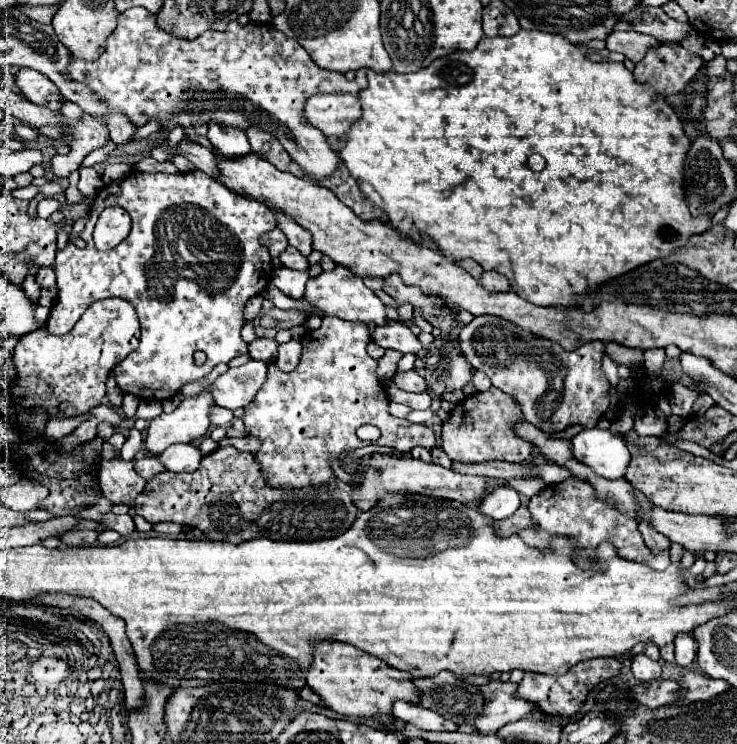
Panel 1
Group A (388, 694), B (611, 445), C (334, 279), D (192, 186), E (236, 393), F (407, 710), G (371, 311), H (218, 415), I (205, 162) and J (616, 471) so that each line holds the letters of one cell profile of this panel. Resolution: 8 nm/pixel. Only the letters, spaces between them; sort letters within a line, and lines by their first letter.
A
B J
C G
D
E
F
H
I

